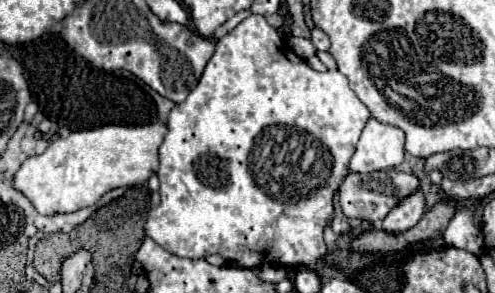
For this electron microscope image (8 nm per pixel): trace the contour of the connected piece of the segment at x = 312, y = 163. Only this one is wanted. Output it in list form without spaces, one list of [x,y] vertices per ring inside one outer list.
[[[249,16],[243,20],[233,32],[217,40],[219,46],[215,54],[211,56],[209,64],[205,66],[205,72],[197,84],[195,90],[187,96],[183,104],[177,104],[167,120],[167,136],[159,148],[159,180],[161,180],[161,204],[149,212],[145,222],[145,234],[153,238],[161,248],[167,252],[181,256],[181,258],[205,258],[209,254],[219,254],[225,260],[237,262],[243,268],[259,268],[263,264],[279,264],[279,266],[303,266],[309,270],[321,268],[327,256],[325,240],[323,240],[323,228],[329,216],[333,216],[333,198],[339,190],[339,182],[349,174],[349,158],[355,152],[357,140],[361,136],[363,126],[369,122],[371,114],[367,106],[355,96],[355,92],[349,88],[347,78],[339,70],[327,70],[325,74],[315,72],[303,58],[295,56],[293,50],[281,42],[277,42],[277,30],[267,22],[265,16]]]

